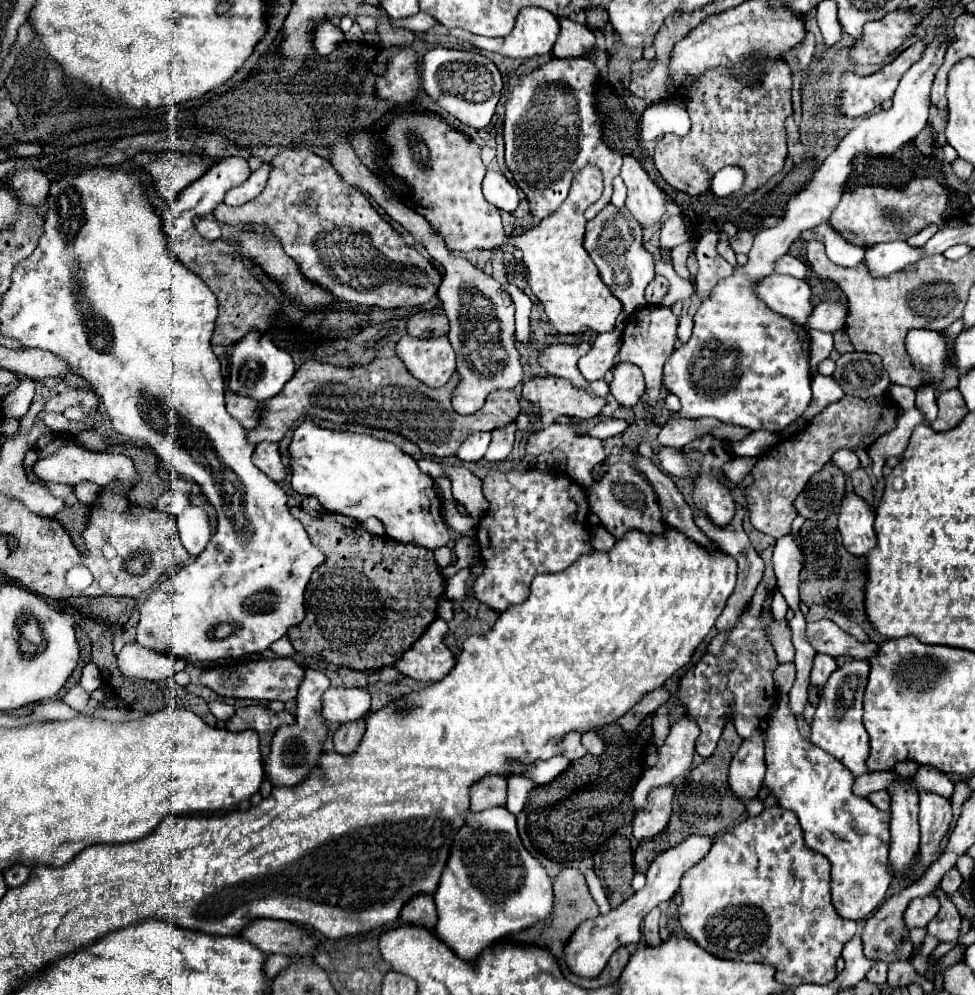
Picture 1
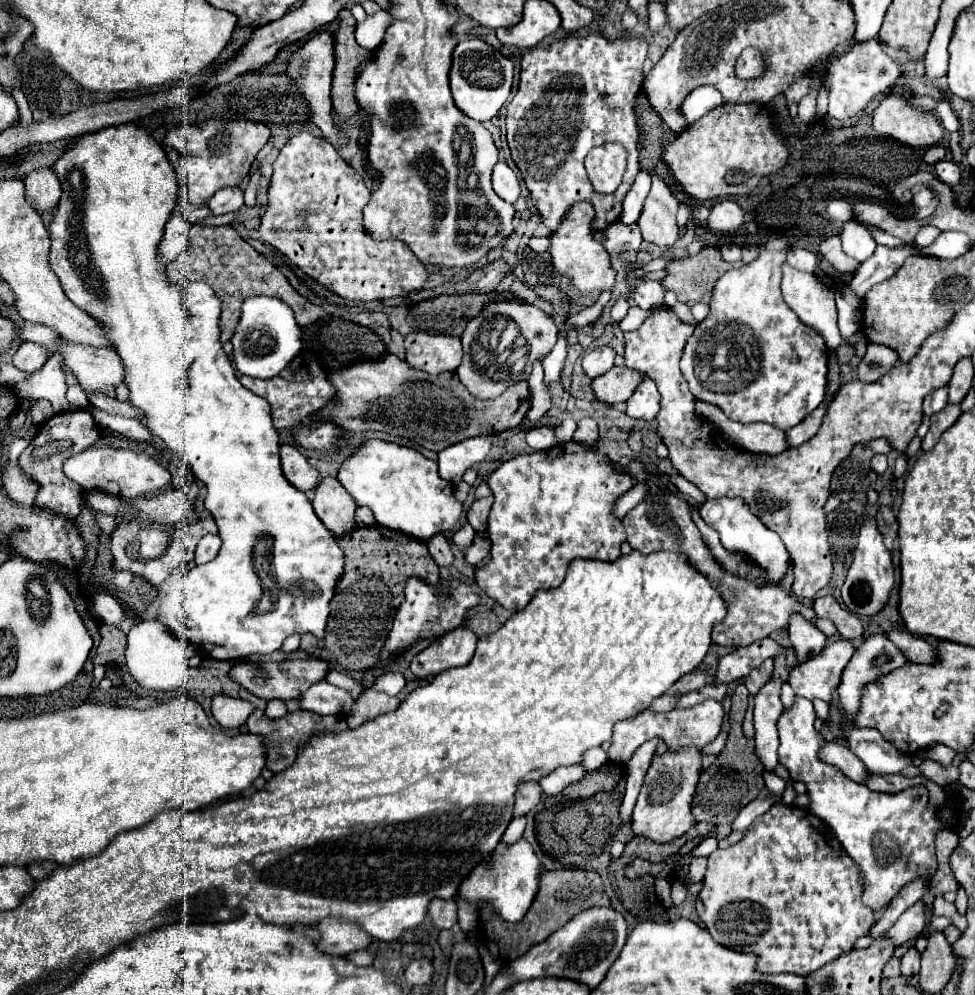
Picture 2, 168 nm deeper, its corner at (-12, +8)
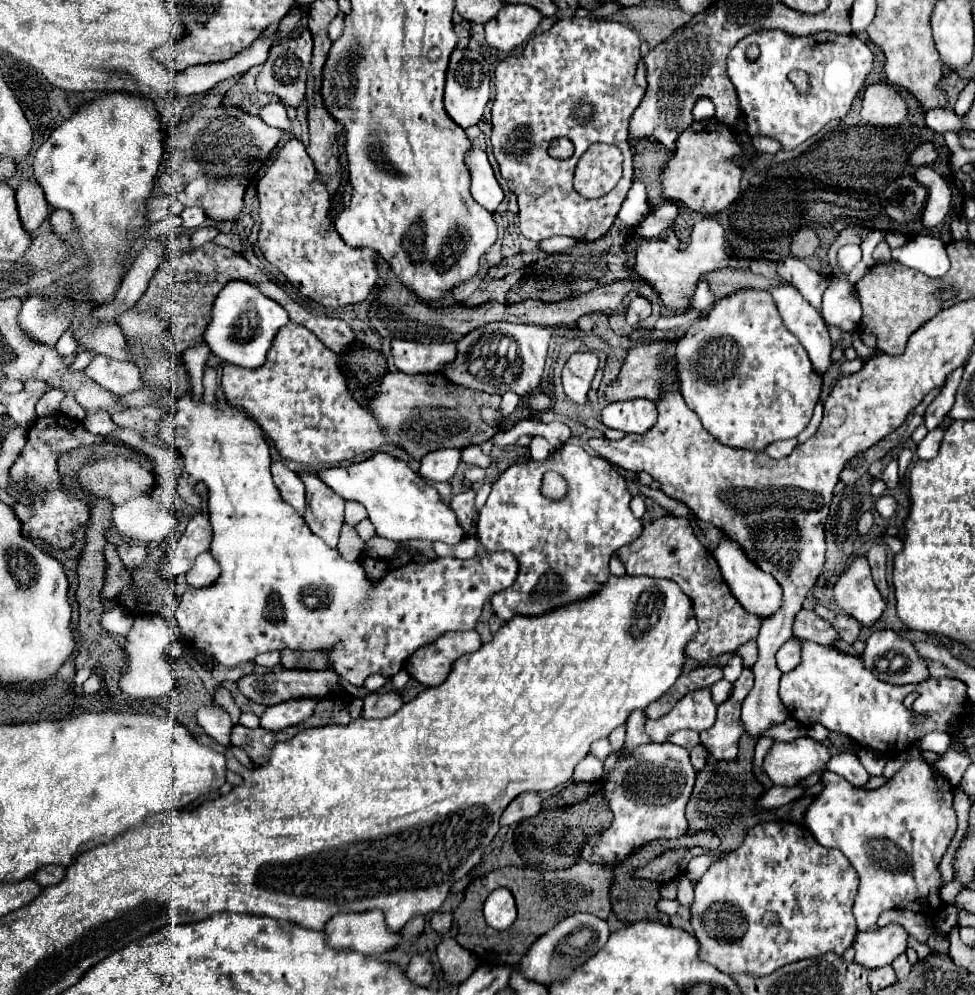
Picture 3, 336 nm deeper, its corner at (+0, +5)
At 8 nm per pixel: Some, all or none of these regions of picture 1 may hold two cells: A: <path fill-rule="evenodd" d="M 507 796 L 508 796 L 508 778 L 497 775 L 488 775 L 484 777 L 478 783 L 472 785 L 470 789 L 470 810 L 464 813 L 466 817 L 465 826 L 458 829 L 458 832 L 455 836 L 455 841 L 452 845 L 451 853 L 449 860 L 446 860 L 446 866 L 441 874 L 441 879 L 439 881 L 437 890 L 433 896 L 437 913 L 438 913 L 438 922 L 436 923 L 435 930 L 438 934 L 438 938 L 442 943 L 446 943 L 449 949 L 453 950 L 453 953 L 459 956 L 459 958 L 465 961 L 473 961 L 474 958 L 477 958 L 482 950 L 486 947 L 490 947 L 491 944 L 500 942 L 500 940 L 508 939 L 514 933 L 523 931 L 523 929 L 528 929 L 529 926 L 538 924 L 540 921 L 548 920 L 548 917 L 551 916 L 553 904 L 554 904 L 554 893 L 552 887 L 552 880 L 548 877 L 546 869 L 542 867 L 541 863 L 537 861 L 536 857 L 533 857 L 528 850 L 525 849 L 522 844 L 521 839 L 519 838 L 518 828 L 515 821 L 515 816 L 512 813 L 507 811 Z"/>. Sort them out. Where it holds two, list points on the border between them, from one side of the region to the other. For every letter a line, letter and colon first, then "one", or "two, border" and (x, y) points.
A: two, border (505, 806), (498, 805), (480, 811), (470, 810)

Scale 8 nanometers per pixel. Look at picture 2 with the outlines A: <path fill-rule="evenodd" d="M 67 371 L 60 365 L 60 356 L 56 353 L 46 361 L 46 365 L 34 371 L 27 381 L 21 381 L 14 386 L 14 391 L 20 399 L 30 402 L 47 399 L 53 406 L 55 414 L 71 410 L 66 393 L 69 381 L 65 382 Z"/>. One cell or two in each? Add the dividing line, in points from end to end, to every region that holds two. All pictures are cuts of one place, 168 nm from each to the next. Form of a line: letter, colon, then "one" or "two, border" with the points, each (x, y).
A: one

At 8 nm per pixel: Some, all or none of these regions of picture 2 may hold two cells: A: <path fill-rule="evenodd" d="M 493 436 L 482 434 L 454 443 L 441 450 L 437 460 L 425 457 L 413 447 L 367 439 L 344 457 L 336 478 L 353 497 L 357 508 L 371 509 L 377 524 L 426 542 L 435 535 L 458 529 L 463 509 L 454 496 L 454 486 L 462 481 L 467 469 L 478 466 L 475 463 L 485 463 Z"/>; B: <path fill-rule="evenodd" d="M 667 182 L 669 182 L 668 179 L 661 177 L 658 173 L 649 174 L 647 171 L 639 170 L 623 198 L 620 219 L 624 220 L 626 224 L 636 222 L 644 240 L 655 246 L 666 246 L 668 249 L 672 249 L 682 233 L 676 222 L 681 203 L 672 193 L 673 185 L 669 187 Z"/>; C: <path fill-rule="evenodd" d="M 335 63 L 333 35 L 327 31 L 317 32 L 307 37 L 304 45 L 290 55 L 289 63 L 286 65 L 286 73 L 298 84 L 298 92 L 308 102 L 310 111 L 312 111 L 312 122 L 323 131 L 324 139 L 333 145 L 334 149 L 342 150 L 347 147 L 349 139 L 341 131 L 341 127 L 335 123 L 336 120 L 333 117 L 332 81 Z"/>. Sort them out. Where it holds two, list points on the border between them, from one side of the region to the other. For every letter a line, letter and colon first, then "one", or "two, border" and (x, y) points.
A: two, border (437, 460), (439, 474), (454, 485)
B: two, border (652, 174), (651, 183), (642, 203), (637, 221)
C: one

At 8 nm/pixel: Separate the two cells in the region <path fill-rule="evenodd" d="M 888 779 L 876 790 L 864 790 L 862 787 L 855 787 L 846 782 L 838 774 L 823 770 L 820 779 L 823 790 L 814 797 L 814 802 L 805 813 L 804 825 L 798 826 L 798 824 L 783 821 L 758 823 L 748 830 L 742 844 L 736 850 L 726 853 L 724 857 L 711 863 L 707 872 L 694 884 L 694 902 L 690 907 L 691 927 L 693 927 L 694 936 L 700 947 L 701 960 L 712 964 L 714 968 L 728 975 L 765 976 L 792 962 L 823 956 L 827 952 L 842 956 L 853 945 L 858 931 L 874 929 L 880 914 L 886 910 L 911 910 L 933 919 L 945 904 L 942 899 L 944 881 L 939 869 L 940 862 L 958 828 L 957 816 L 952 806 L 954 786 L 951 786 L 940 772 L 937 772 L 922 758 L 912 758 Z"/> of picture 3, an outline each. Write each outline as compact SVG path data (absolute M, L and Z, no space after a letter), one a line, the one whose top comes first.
M912 758L888 779L876 790L864 790L846 782L838 774L823 770L820 779L823 790L814 797L805 813L804 827L813 833L817 843L841 851L860 879L852 909L858 931L874 929L880 914L886 910L911 910L933 919L945 904L942 899L944 881L939 866L958 828L952 806L954 786L922 758Z
M783 821L758 823L748 830L742 844L736 850L726 853L724 857L711 863L707 872L694 884L694 902L690 907L690 921L700 947L701 960L712 964L714 968L728 975L765 976L787 964L792 964L792 962L823 956L827 952L834 952L837 956L842 956L853 945L858 933L858 926L852 909L859 883L860 879L856 875L855 868L847 857L839 850L824 848L821 844L818 844L813 837L813 833L804 825L798 826L798 824Z

